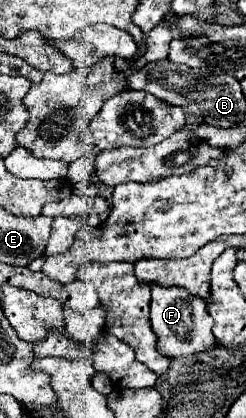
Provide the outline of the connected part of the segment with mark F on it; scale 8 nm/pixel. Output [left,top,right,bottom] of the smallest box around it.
[151,286,215,360]

